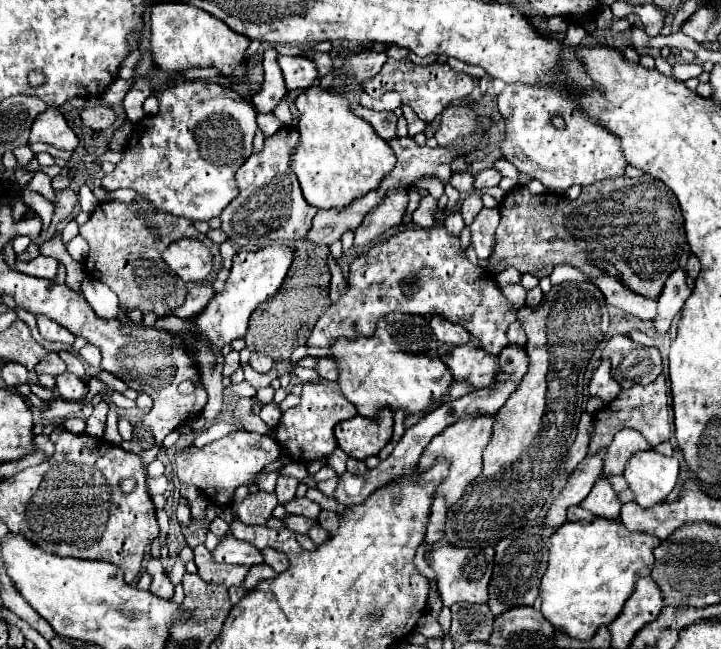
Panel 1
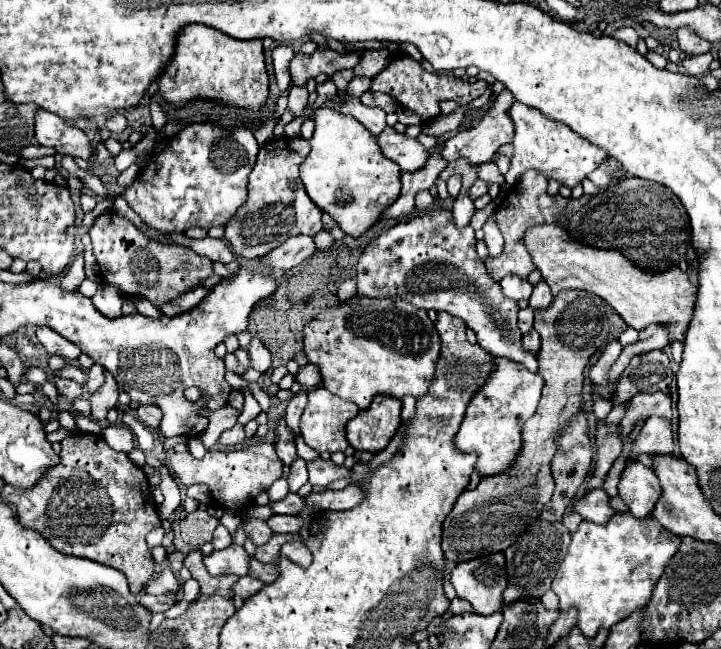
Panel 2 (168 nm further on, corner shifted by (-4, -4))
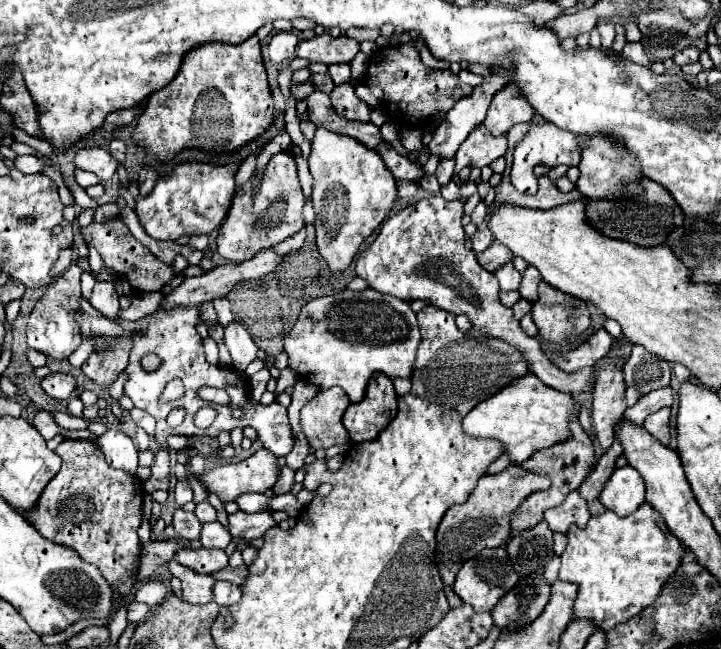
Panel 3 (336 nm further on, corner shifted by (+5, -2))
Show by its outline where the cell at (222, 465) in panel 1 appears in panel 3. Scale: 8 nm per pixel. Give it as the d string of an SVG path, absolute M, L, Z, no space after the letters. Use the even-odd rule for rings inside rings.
M261 448L243 462L207 470L203 474L203 484L209 492L215 492L221 502L231 502L245 492L265 492L267 488L273 488L279 472L277 458Z

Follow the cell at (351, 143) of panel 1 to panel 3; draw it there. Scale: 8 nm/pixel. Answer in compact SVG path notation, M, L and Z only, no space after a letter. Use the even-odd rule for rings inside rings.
M319 128L309 156L313 176L313 208L317 228L317 248L331 272L343 272L351 266L361 244L389 216L397 198L395 178L377 152L371 152L355 138ZM341 188L345 194L341 194Z

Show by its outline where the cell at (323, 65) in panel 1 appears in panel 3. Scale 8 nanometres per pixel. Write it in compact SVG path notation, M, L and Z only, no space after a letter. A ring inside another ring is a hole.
M331 64L329 66L329 74L331 74L331 78L333 78L333 82L337 86L351 80L351 68L349 68L349 64Z

